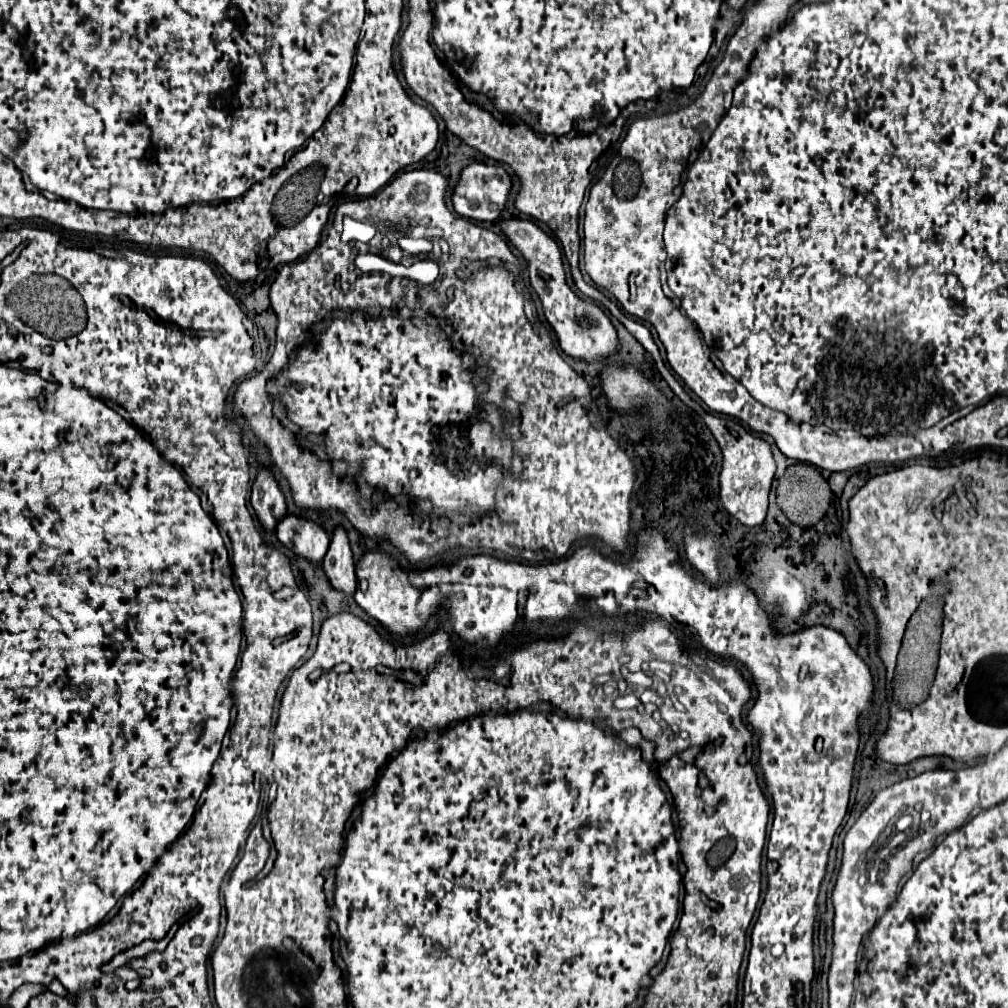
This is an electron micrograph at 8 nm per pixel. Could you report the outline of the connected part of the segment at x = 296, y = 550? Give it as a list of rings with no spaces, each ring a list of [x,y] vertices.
[[[286,515],[276,527],[278,541],[296,557],[302,557],[314,565],[320,565],[328,551],[328,535],[326,531],[312,523],[298,519],[294,515]]]

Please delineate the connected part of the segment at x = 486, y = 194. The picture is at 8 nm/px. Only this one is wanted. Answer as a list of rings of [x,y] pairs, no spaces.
[[[472,163],[462,171],[460,181],[452,195],[452,203],[454,203],[456,213],[466,219],[498,221],[506,207],[510,189],[512,189],[512,179],[500,165],[494,167],[494,165],[484,165],[484,163]]]

